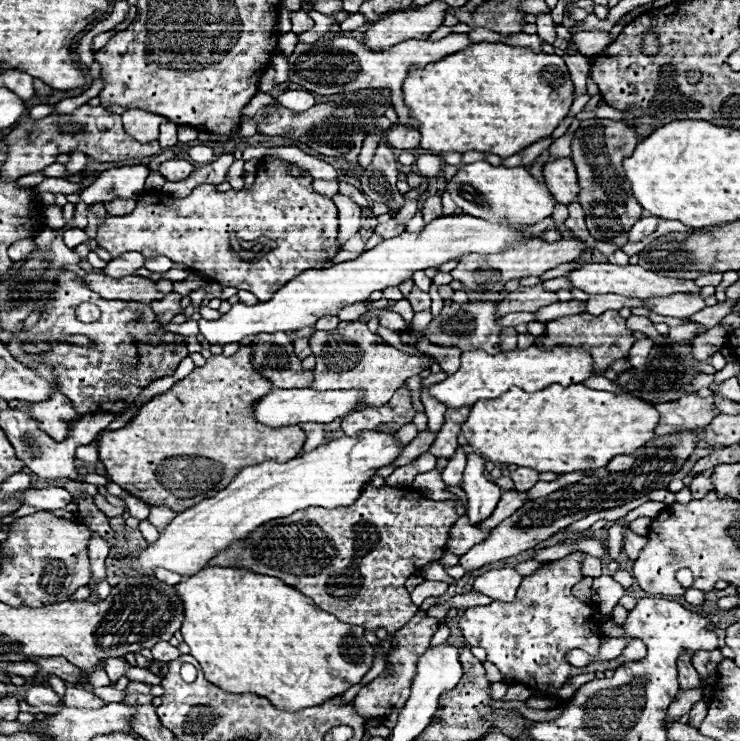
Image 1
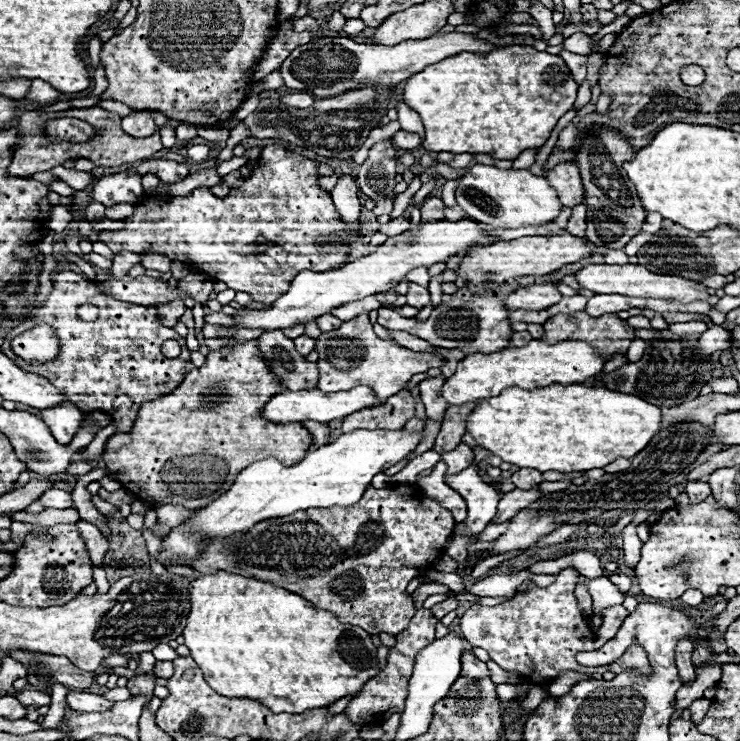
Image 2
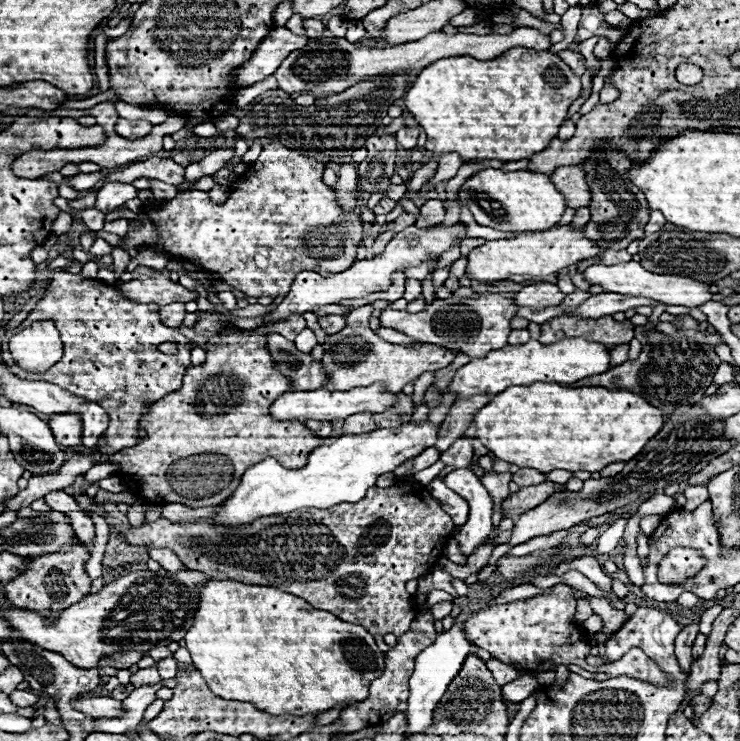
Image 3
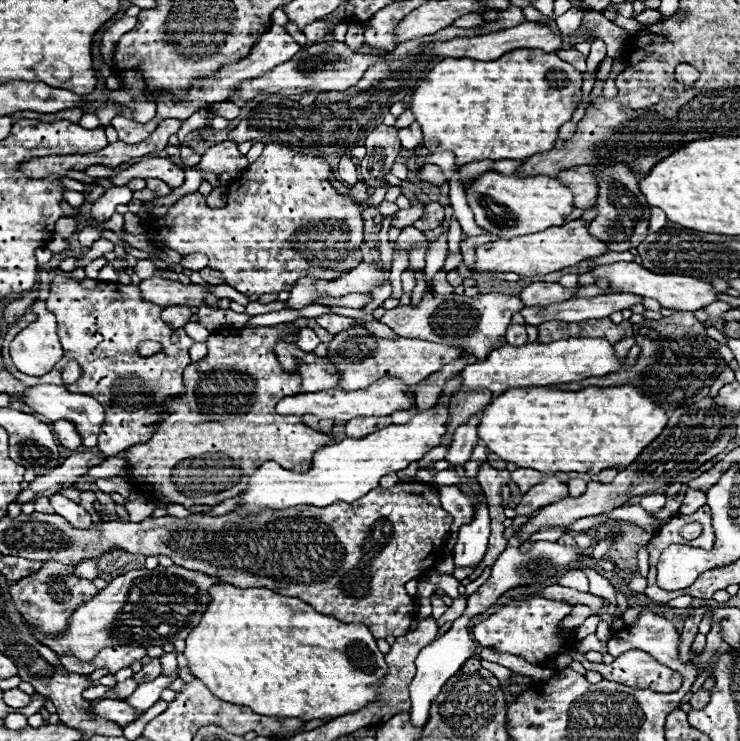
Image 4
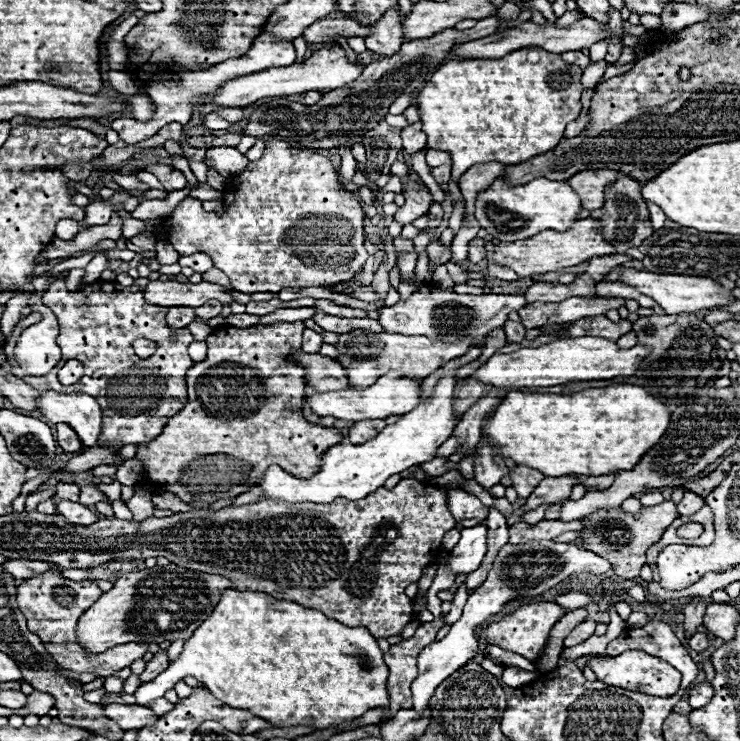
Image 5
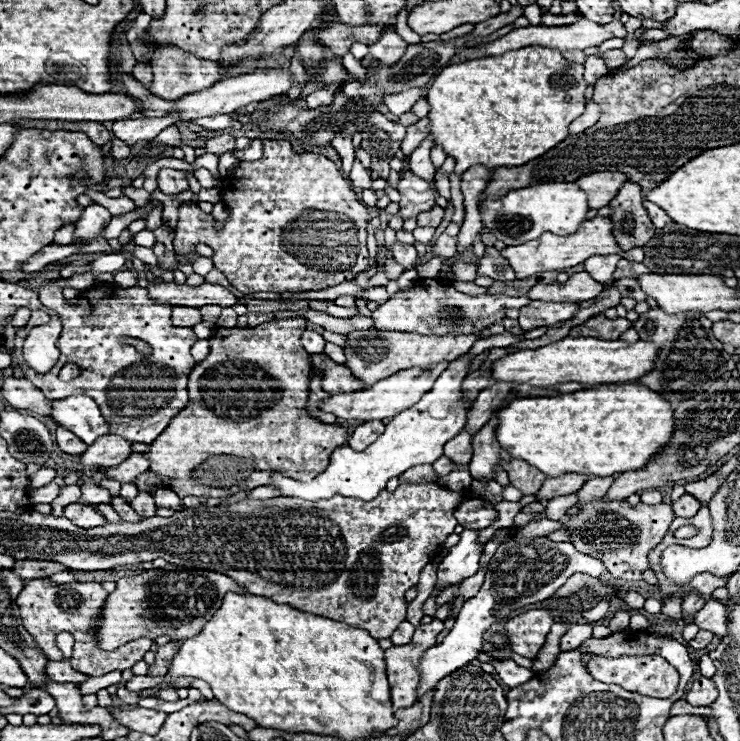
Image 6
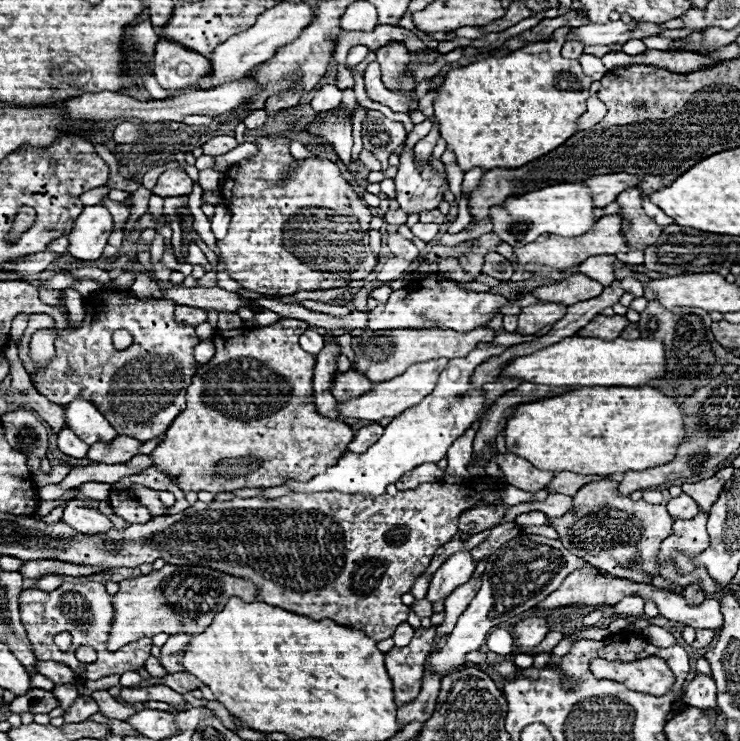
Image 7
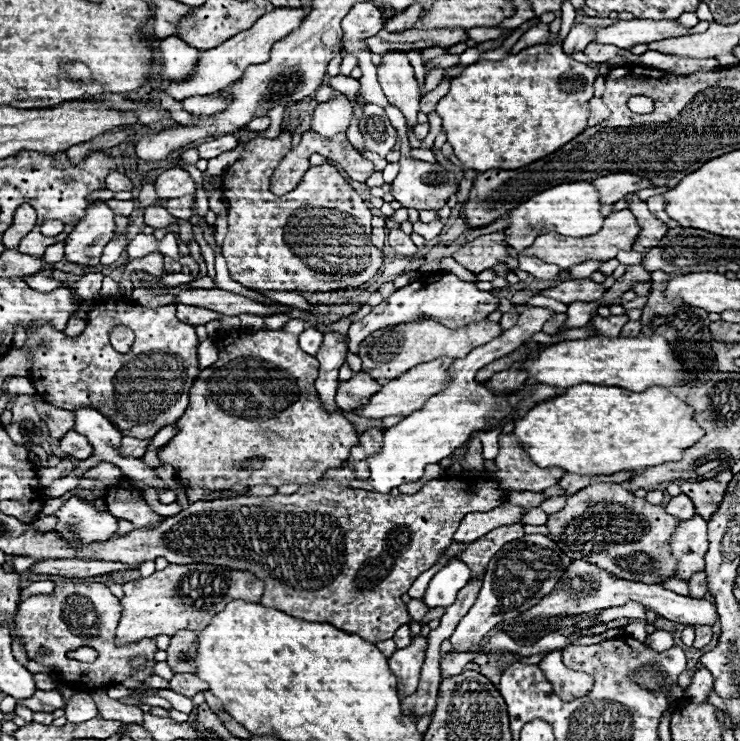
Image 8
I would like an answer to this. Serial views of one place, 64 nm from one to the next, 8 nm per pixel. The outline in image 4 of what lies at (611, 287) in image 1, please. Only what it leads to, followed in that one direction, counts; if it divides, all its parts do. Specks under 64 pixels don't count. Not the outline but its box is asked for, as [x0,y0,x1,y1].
[592,262,720,312]

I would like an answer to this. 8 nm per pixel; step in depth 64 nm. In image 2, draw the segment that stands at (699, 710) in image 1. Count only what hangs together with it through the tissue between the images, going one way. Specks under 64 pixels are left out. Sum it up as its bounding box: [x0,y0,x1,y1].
[690,698,712,724]

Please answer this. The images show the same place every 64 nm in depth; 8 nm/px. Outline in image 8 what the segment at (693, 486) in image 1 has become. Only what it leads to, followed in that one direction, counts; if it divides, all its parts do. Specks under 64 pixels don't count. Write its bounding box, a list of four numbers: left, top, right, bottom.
[666,494,696,520]

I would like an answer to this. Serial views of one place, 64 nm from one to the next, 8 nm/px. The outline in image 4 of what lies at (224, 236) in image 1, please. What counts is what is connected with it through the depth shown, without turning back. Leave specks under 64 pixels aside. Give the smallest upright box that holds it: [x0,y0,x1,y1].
[148,142,364,296]

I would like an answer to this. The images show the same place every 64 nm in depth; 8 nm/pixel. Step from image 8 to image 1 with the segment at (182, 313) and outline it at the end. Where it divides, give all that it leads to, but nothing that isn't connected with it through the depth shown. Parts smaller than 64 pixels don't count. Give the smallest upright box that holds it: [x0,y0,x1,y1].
[152,292,182,324]

